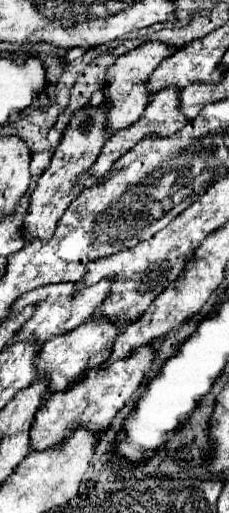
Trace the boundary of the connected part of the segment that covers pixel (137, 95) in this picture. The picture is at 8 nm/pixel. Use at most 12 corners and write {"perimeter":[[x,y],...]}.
{"perimeter":[[144,42],[106,74],[108,132],[130,126],[150,102],[146,82],[174,54]]}

